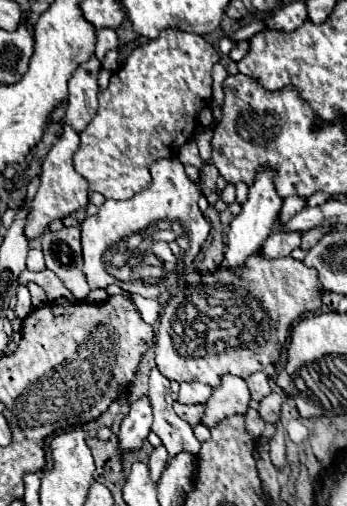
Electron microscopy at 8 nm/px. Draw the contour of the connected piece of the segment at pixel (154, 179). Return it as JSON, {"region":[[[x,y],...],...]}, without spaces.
{"region":[[[169,157],[169,159],[159,159],[151,165],[151,185],[139,193],[135,193],[131,199],[127,201],[111,201],[107,199],[97,213],[97,221],[93,221],[93,217],[87,217],[81,223],[81,245],[83,245],[83,273],[85,279],[91,287],[91,291],[95,289],[105,289],[111,284],[117,284],[123,290],[131,294],[139,294],[145,298],[157,298],[164,290],[169,288],[171,284],[176,284],[172,276],[165,276],[164,279],[155,284],[146,285],[141,280],[133,280],[122,282],[117,280],[103,269],[103,253],[119,239],[131,237],[133,233],[141,233],[143,229],[147,229],[151,223],[157,223],[161,219],[165,221],[177,221],[183,227],[183,233],[189,239],[189,249],[183,255],[183,263],[185,267],[197,257],[197,253],[201,251],[203,243],[209,237],[209,223],[205,221],[203,213],[197,207],[197,199],[199,199],[199,189],[195,187],[195,183],[191,183],[185,175],[183,165],[179,163],[177,157]]]}

